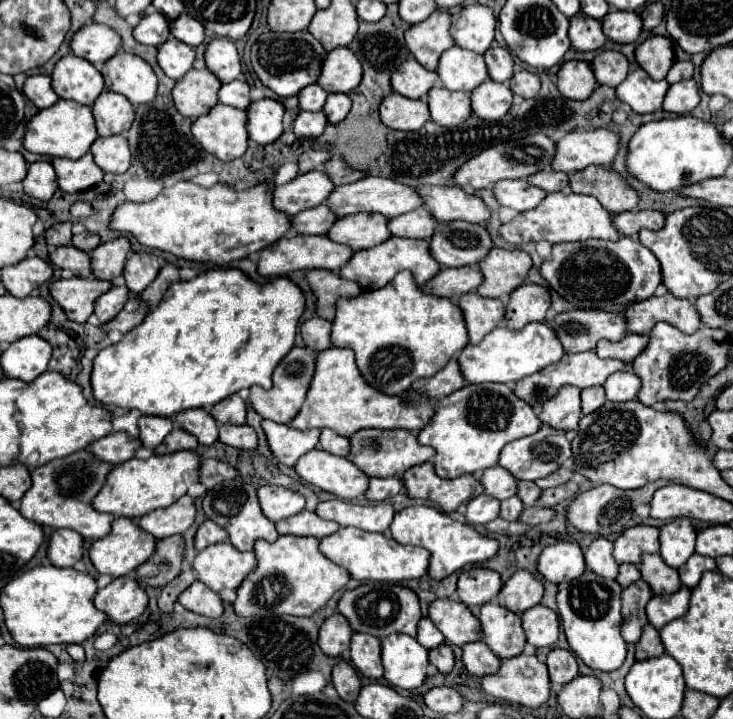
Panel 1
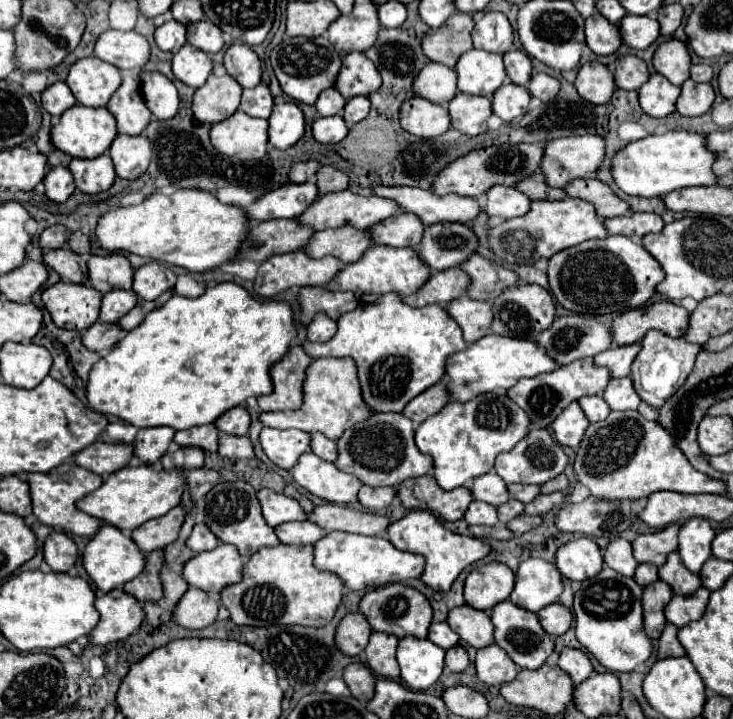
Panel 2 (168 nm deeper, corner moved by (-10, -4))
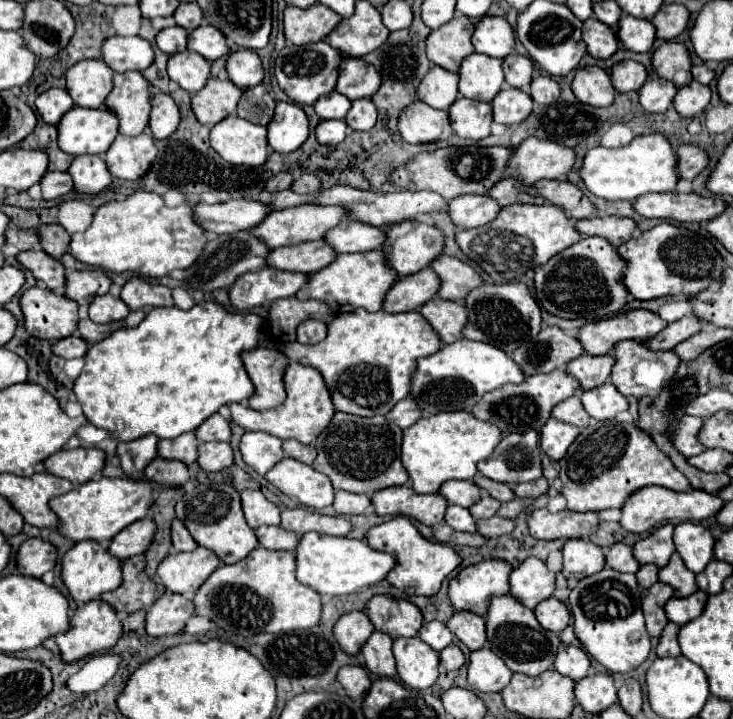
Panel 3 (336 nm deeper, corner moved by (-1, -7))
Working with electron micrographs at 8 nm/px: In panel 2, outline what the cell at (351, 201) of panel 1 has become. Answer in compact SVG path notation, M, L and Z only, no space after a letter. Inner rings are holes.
M336 191L336 193L320 195L318 201L314 201L314 205L310 205L310 209L306 209L306 213L302 213L298 223L312 227L314 231L322 231L322 229L330 229L330 227L336 229L336 227L344 227L344 225L352 225L356 229L368 229L368 227L376 225L378 221L384 221L386 217L392 217L398 213L400 213L400 207L390 199L382 199L376 195L356 195L352 191Z

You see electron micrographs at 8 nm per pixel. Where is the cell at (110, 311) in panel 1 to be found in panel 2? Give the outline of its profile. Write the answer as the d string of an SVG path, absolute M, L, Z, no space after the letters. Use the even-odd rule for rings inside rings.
M114 289L102 297L100 319L104 323L116 323L122 315L126 315L136 305L136 295L132 291Z

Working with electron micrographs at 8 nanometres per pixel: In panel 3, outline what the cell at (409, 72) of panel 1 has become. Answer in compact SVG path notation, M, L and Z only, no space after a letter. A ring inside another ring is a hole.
M433 66L417 86L417 98L431 108L447 110L453 100L457 100L457 74L447 72L439 66Z

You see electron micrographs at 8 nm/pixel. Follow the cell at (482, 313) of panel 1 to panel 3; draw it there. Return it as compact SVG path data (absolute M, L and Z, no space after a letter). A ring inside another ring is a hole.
M435 296L419 312L429 320L443 344L453 344L463 338L463 328L469 320L469 312L463 302L441 300L439 296Z

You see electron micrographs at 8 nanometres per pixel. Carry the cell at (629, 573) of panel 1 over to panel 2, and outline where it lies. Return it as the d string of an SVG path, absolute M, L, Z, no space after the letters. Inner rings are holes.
M642 563L642 565L636 569L634 579L638 581L638 585L646 587L646 585L658 581L658 567L654 567L654 565L650 565L650 563Z

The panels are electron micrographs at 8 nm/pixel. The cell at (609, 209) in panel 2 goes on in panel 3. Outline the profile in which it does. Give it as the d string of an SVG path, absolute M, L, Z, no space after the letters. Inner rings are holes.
M541 180L535 184L535 188L551 204L565 208L565 214L569 218L581 220L581 218L599 216L597 206L579 190L579 186L575 186L569 180Z

